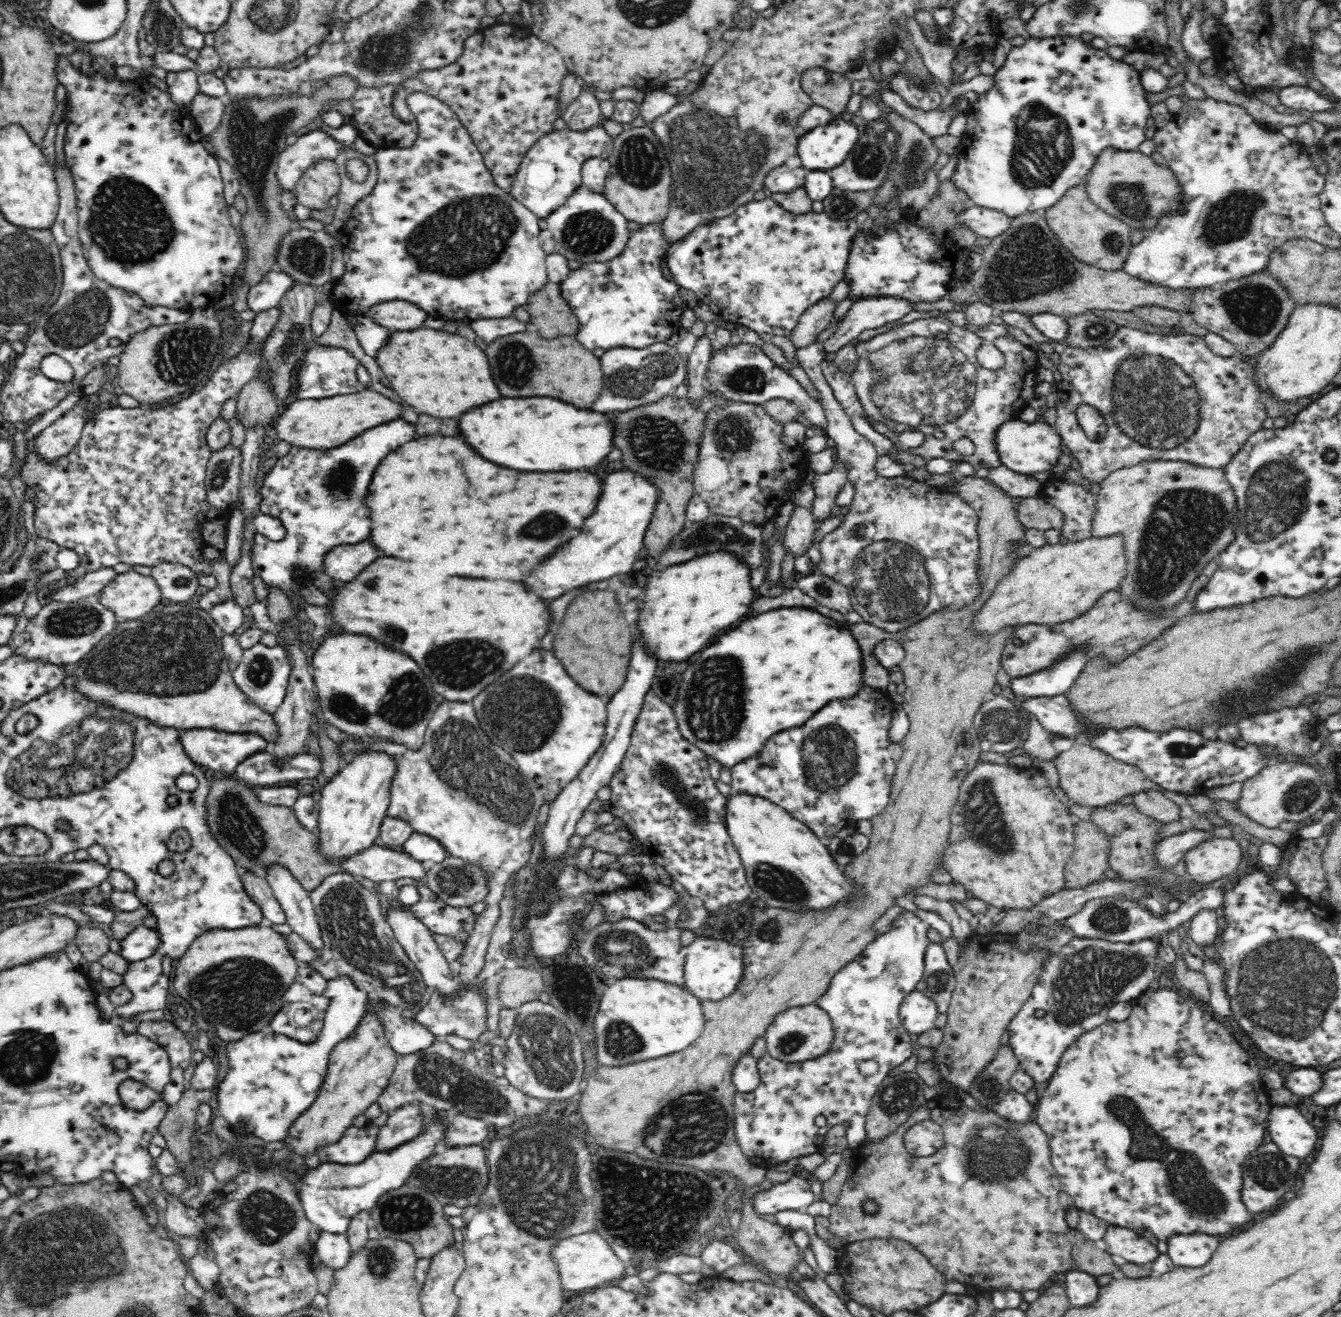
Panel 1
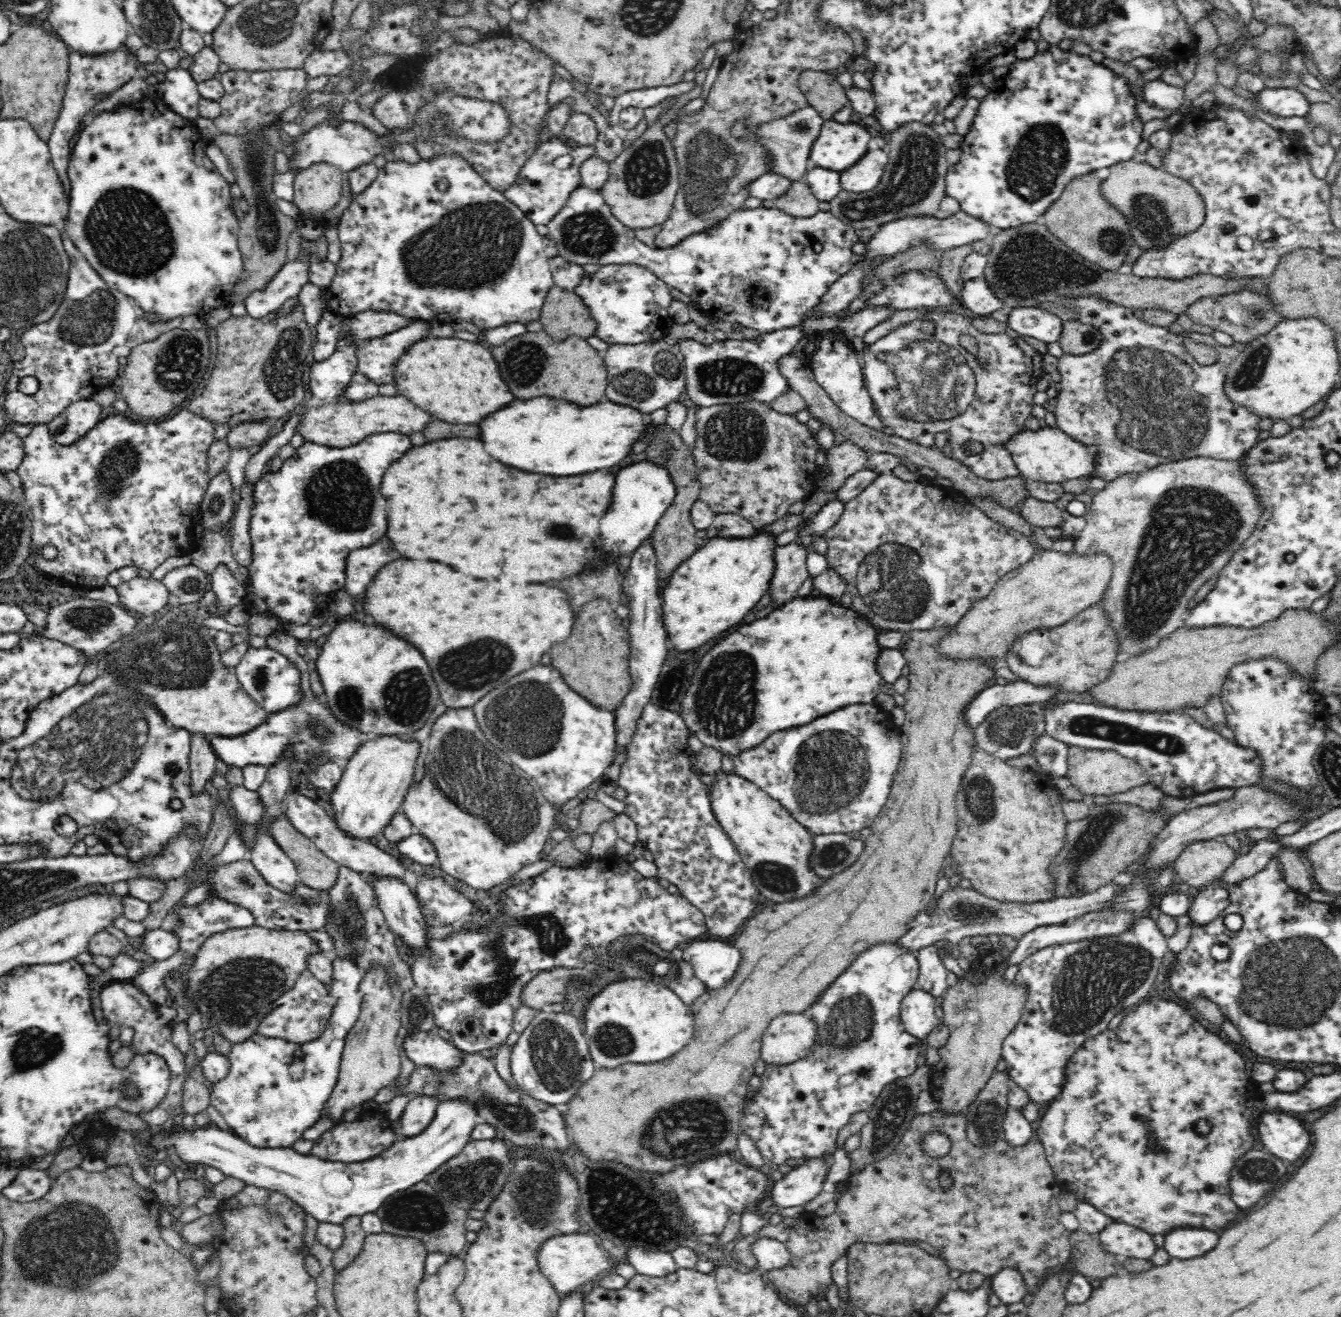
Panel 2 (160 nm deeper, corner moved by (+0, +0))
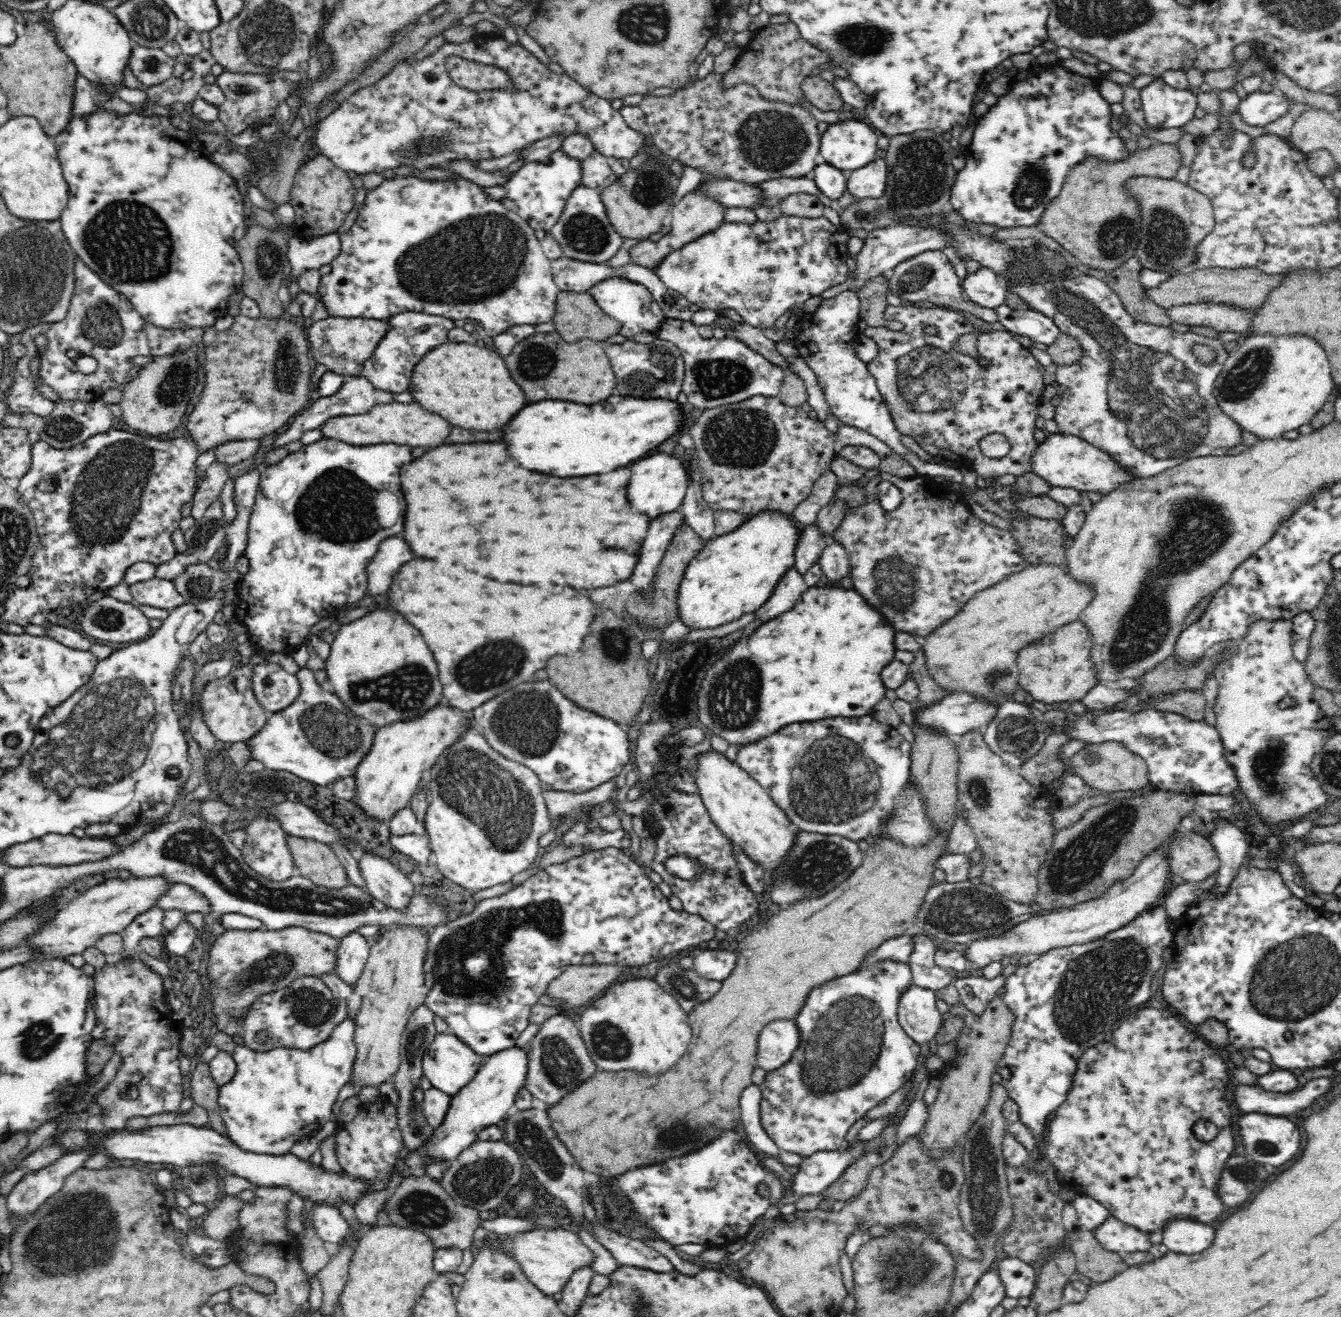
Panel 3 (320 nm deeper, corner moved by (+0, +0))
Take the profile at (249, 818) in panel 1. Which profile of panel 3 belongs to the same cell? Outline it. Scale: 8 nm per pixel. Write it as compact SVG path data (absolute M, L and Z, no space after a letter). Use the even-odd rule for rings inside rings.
M292 835L287 836L287 845L302 877L332 890L352 885L343 862L328 844Z

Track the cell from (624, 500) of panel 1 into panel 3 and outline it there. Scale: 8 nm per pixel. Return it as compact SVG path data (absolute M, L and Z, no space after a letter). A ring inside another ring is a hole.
M654 454L650 458L638 460L630 468L630 472L632 472L632 476L630 476L630 484L628 484L628 500L638 510L648 514L650 518L674 512L682 504L690 481L690 470L688 470L685 458L680 464L680 460L670 458L668 454Z

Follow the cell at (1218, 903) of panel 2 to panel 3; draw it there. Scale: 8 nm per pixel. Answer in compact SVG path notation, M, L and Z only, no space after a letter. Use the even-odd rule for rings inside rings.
M1218 815L1212 816L1210 841L1219 858L1217 881L1213 887L1218 895L1224 895L1230 882L1238 874L1244 858L1248 853L1249 845L1241 828L1234 823Z

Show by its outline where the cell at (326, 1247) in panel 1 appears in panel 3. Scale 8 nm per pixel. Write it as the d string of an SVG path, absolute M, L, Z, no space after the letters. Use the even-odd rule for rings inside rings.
M329 1202L314 1204L311 1208L315 1231L326 1242L340 1242L349 1234L348 1221L342 1216L338 1207Z

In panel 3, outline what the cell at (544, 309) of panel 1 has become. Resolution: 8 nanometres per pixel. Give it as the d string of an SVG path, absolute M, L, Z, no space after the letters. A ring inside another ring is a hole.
M560 291L556 314L551 321L557 333L568 342L578 342L582 338L606 341L619 334L623 327L598 306L589 292Z

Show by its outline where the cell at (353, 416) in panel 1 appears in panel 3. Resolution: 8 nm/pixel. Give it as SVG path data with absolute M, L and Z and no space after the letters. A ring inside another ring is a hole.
M392 401L390 404L374 406L368 414L362 416L338 416L330 418L321 426L324 439L332 438L349 443L354 446L378 446L378 444L408 444L408 446L424 446L424 448L436 448L446 442L450 436L450 424L424 410L418 404L400 404Z

